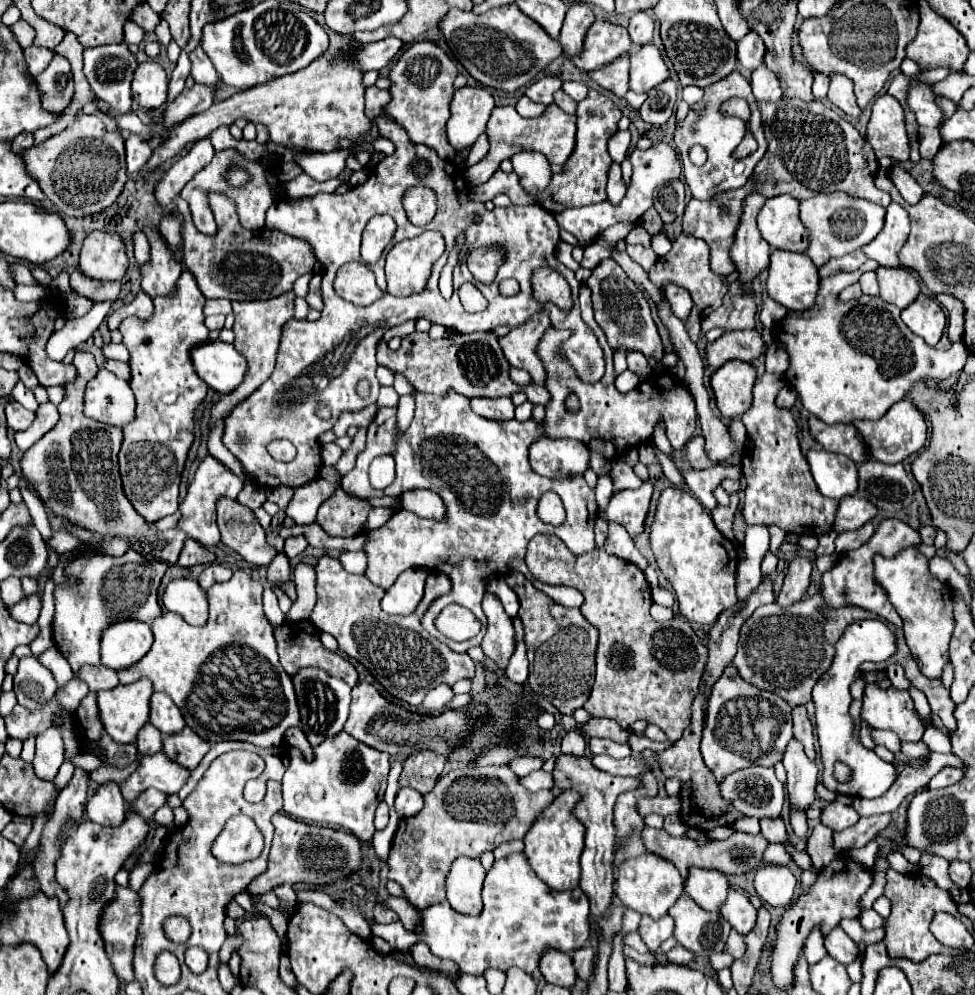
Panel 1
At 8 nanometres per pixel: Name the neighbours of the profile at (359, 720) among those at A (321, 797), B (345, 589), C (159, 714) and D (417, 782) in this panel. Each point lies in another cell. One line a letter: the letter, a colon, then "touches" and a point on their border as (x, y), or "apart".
A: touches (366, 744)
B: touches (405, 705)
C: apart
D: touches (425, 749)

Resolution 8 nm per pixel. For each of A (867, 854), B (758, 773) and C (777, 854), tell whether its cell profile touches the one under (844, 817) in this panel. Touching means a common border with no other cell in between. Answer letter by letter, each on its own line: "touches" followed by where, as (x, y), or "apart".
A: apart
B: apart
C: apart

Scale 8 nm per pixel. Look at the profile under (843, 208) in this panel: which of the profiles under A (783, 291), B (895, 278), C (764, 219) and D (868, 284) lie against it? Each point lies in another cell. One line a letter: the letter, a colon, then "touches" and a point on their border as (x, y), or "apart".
A: touches (811, 260)
B: apart
C: touches (803, 225)
D: apart

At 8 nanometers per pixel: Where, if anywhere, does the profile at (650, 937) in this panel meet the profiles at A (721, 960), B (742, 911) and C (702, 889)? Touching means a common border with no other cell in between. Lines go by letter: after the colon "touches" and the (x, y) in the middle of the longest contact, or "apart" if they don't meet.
A: apart
B: apart
C: apart

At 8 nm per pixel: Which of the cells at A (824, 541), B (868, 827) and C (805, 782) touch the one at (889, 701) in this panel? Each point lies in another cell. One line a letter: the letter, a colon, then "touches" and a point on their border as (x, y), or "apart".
A: apart
B: apart
C: apart

